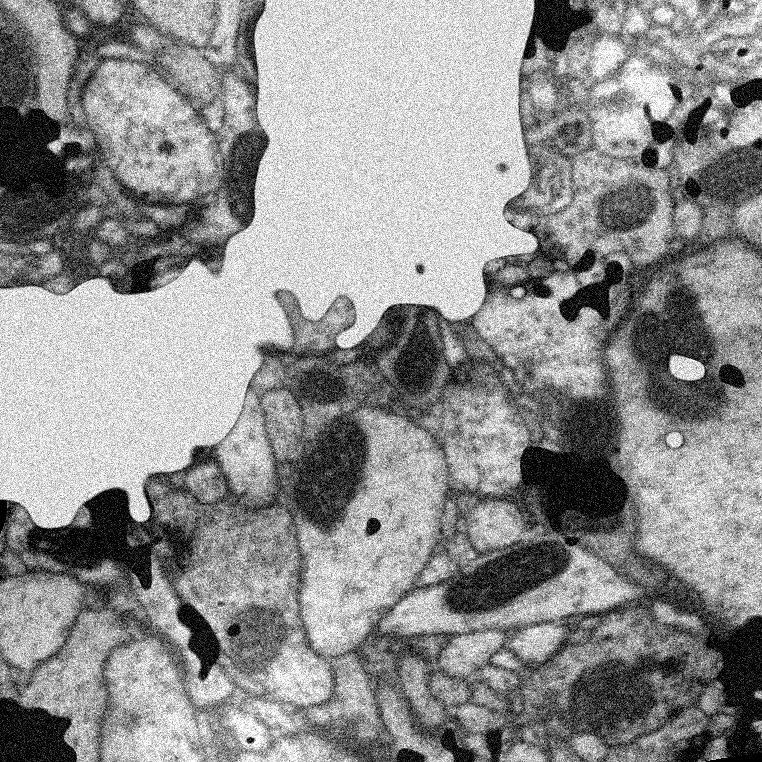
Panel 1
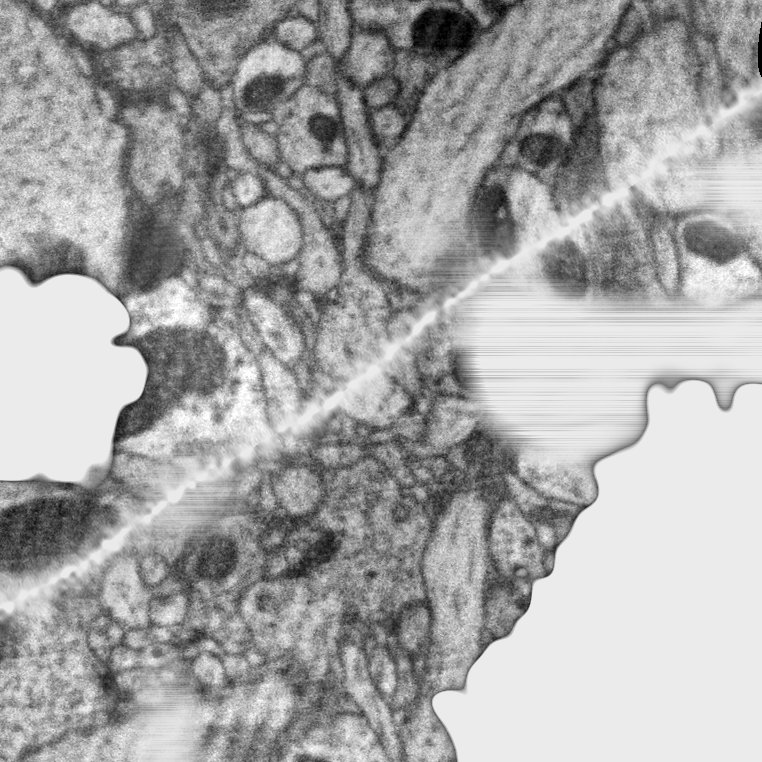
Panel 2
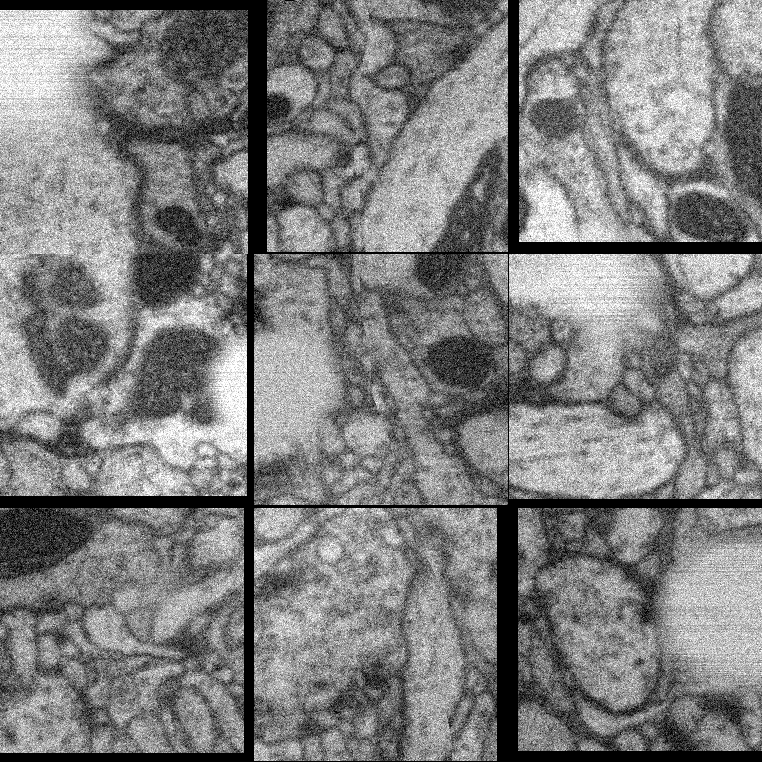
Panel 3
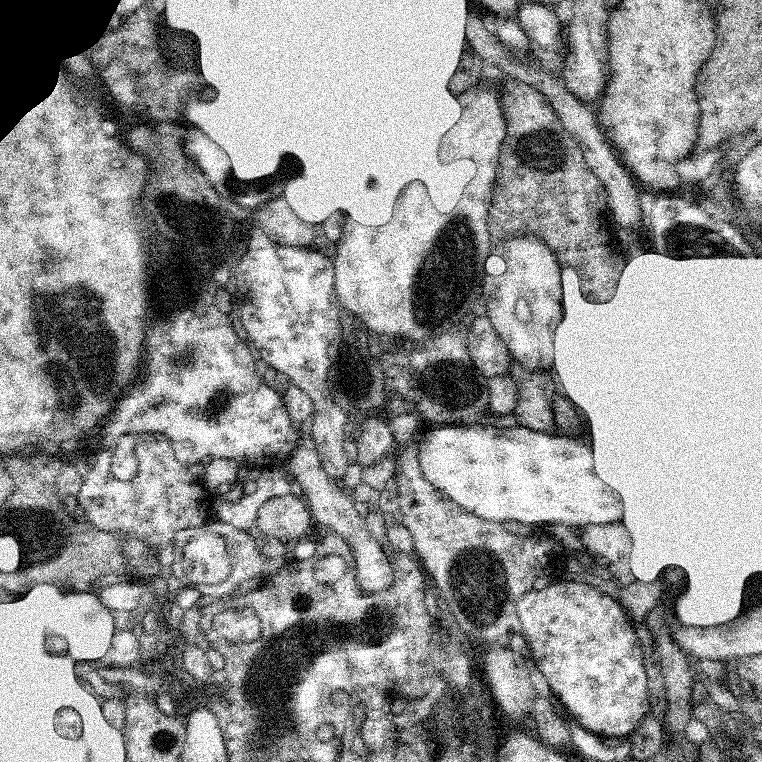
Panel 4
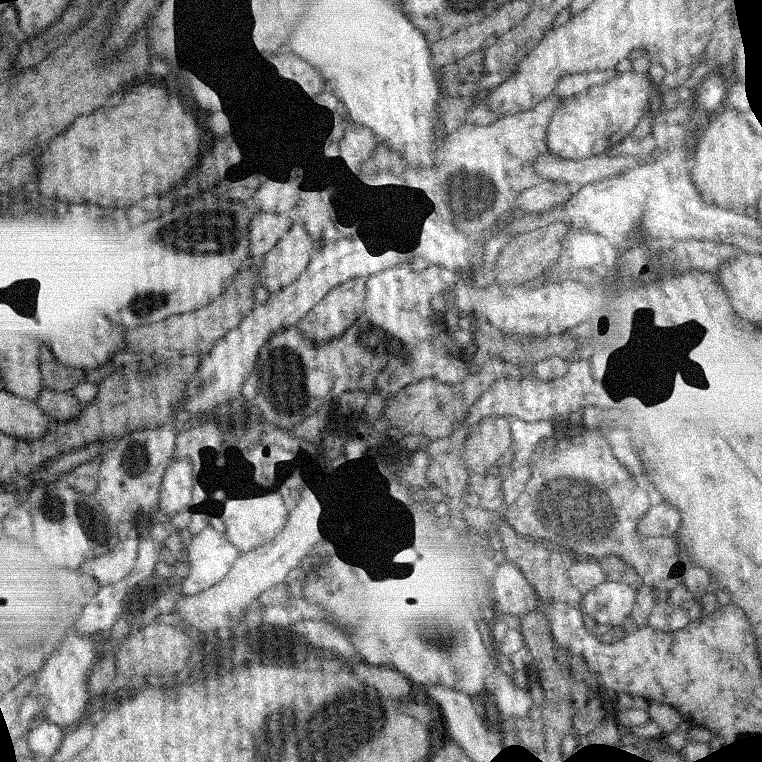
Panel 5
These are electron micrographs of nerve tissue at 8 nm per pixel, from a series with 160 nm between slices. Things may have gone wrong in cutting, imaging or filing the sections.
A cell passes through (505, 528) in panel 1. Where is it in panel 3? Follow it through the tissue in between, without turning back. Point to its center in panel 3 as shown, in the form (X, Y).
(304, 238)

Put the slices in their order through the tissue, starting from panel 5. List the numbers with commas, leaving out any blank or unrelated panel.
5, 2, 3, 4, 1

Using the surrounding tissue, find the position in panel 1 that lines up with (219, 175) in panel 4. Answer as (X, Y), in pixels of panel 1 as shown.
(567, 565)

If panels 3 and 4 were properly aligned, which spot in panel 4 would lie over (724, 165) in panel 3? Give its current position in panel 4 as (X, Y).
(716, 194)

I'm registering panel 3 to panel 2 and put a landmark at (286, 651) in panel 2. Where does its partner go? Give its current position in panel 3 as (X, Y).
(268, 671)

